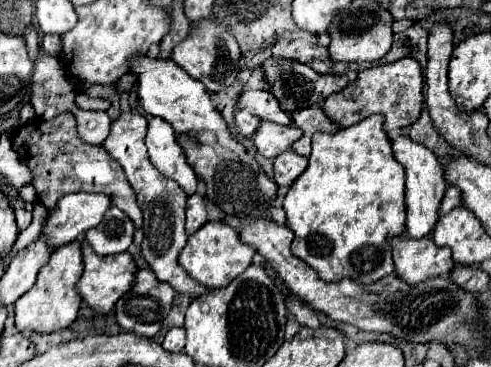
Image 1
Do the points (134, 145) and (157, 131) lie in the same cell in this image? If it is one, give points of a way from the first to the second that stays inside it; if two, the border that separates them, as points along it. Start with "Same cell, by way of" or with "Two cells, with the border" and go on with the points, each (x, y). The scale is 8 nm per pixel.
Two cells, with the border (148, 120), (145, 143), (152, 164), (162, 174), (175, 180), (184, 189), (184, 192), (189, 195)

